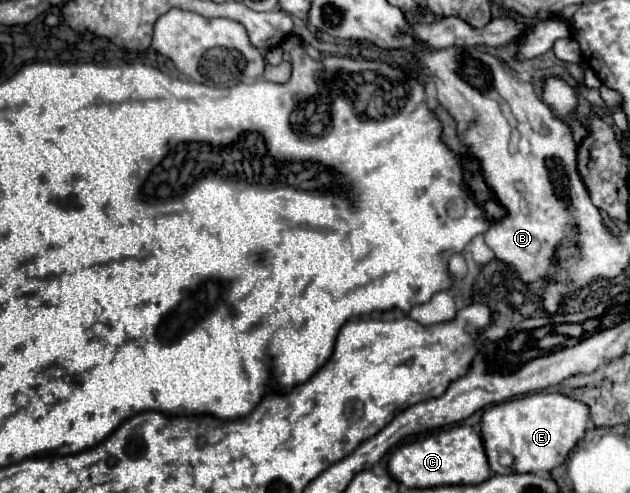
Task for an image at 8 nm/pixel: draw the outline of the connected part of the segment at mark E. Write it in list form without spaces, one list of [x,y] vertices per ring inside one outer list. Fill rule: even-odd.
[[[531,393],[487,407],[481,415],[481,439],[489,467],[495,473],[549,473],[553,467],[561,465],[577,441],[583,439],[587,421],[589,407],[561,393]],[[505,451],[515,457],[511,469],[499,465],[499,455]]]

